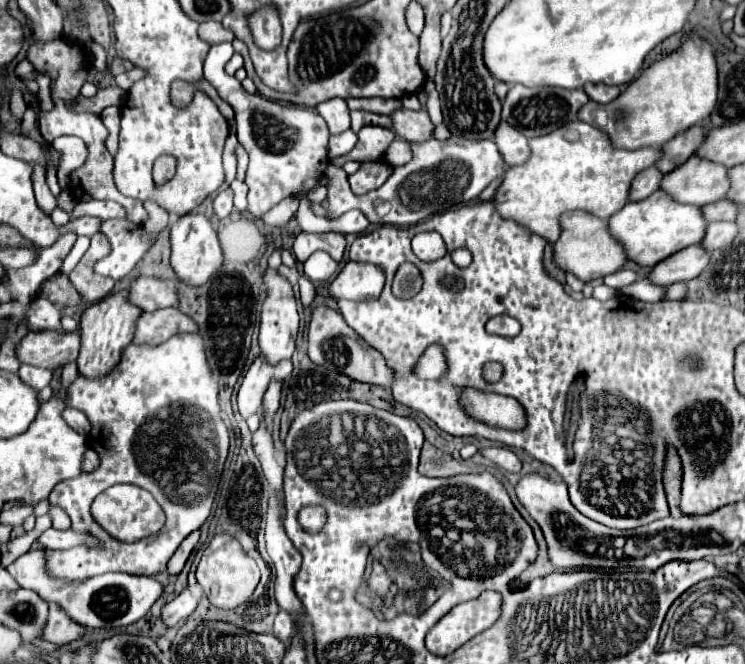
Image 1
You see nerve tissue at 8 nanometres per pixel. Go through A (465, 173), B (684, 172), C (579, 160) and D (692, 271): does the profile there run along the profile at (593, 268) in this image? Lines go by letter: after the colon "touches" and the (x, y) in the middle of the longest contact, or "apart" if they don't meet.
A: apart
B: apart
C: touches (573, 210)
D: apart

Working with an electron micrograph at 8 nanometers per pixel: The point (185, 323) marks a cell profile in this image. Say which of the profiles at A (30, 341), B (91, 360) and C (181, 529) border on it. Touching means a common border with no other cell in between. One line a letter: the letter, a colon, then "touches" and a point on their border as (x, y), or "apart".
A: apart
B: touches (134, 327)
C: touches (179, 332)

